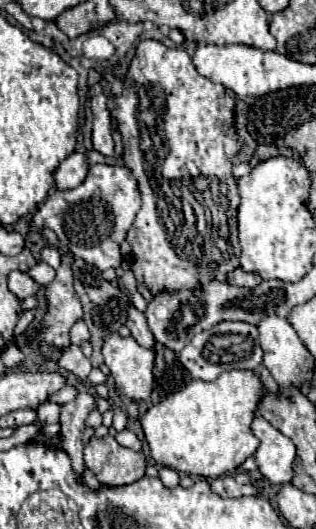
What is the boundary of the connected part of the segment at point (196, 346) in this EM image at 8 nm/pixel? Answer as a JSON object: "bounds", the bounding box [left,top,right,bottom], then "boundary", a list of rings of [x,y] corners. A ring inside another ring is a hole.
{"bounds":[179,322,263,380],"boundary":[[[219,322],[211,330],[195,334],[191,338],[191,342],[179,352],[179,360],[189,370],[189,374],[193,378],[213,380],[221,372],[227,372],[227,370],[255,370],[257,366],[261,366],[263,350],[259,348],[257,328],[253,324],[247,324],[247,322]],[[215,336],[233,336],[233,344],[229,348],[221,348],[219,350],[219,348],[213,346],[213,338]]]}

